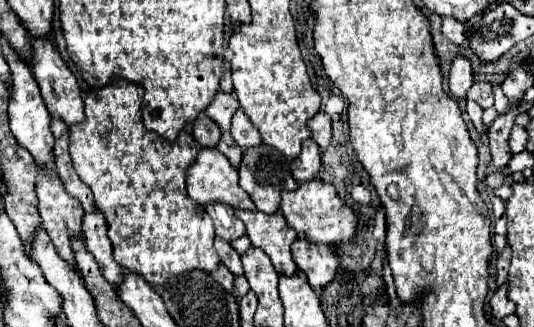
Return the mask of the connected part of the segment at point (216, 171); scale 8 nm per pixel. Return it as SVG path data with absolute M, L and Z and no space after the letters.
M201 149L197 155L197 161L189 167L187 171L187 193L193 201L197 201L199 205L207 205L207 203L227 203L233 209L247 209L253 211L257 209L255 203L251 201L251 197L239 187L239 173L235 167L231 167L229 159L219 153L219 149Z

